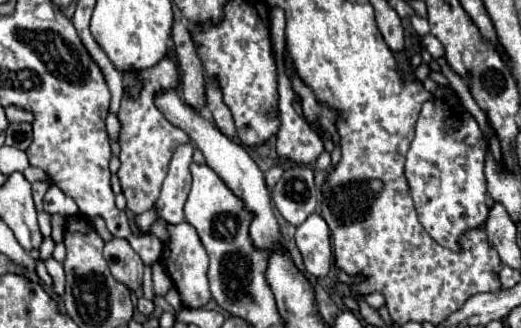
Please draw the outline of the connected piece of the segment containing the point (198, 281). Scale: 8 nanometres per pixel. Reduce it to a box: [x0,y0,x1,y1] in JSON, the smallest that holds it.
[160,222,210,308]

